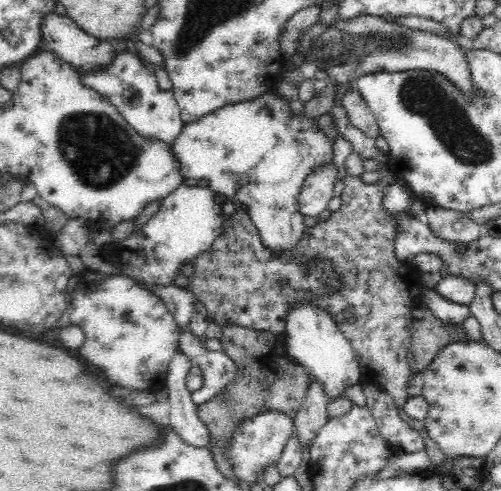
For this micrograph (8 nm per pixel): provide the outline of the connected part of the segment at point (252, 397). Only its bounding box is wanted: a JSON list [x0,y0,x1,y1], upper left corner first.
[198,325,309,449]

